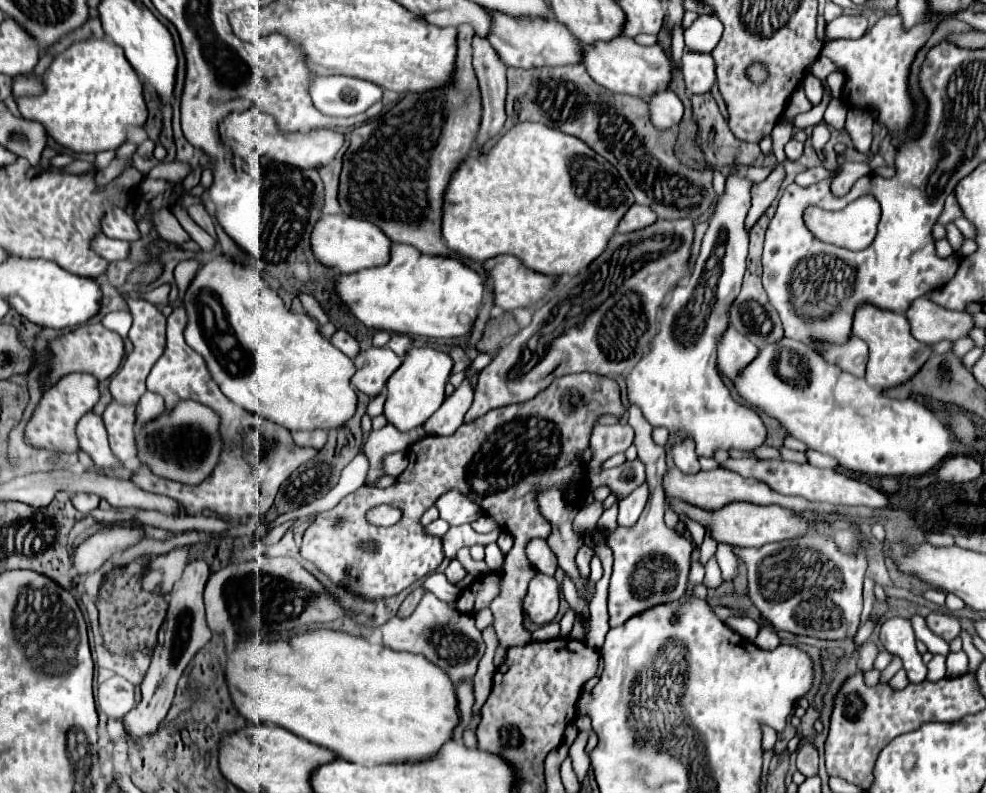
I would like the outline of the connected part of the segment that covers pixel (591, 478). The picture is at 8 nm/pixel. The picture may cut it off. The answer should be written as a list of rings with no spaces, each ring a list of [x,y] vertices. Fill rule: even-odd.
[[[638,457],[634,461],[624,461],[614,469],[586,475],[586,485],[590,491],[600,485],[606,485],[616,495],[618,501],[628,497],[644,481],[646,481],[646,465]]]

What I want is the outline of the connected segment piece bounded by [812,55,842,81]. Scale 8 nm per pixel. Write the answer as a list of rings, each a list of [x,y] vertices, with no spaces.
[[[820,55],[818,59],[816,59],[816,63],[814,63],[814,67],[812,67],[812,75],[816,75],[820,81],[826,81],[826,77],[830,75],[830,73],[834,73],[834,71],[840,71],[842,73],[842,69],[838,67],[838,65],[834,65],[828,57],[824,57],[824,55]]]

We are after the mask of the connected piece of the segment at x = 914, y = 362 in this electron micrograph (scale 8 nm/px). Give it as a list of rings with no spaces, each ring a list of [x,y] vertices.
[[[864,303],[856,307],[852,333],[868,343],[870,347],[870,361],[866,369],[866,381],[878,389],[888,389],[894,385],[900,385],[906,381],[906,377],[912,377],[930,357],[932,349],[926,343],[920,343],[912,337],[910,325],[902,313],[878,309],[876,305]]]

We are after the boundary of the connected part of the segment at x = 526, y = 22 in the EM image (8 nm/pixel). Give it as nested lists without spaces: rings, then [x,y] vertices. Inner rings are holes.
[[[486,9],[492,25],[488,33],[490,45],[496,49],[498,57],[510,67],[542,67],[542,65],[568,65],[580,63],[580,43],[578,39],[556,19],[542,17],[512,17],[494,9]]]

